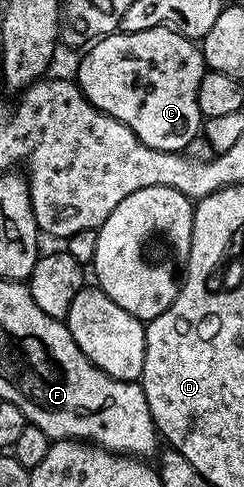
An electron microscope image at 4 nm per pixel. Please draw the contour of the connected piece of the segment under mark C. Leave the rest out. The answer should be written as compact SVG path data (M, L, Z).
M154 26L148 30L142 30L141 32L129 32L128 34L116 32L109 34L106 38L100 38L90 43L90 45L86 47L85 53L87 53L87 55L80 60L79 75L77 75L77 81L80 88L83 89L83 94L98 110L105 112L109 116L113 116L117 120L121 120L121 124L125 124L129 127L146 146L164 150L165 152L183 152L186 145L189 144L194 137L201 134L201 123L204 121L204 117L203 113L199 111L198 88L205 73L205 63L202 49L200 49L192 39L181 36L176 30L170 30L168 26Z

